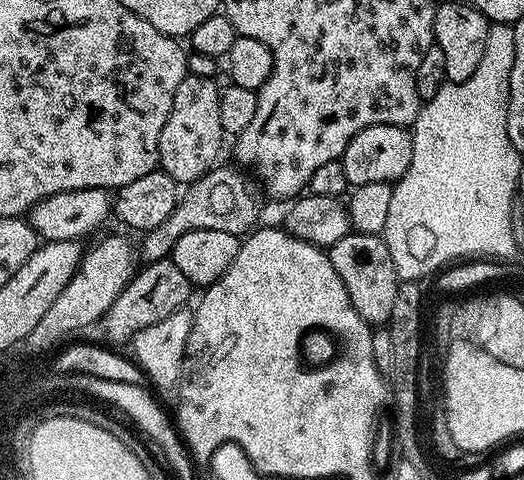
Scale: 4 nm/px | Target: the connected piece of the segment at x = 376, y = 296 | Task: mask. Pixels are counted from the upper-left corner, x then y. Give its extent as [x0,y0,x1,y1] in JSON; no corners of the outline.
[329,230,401,326]

